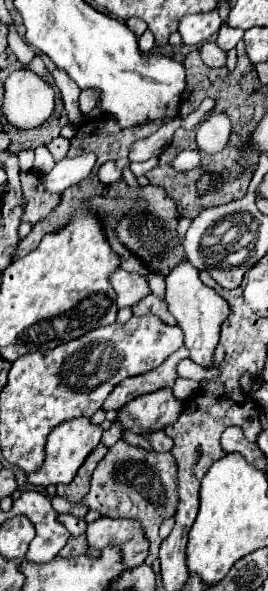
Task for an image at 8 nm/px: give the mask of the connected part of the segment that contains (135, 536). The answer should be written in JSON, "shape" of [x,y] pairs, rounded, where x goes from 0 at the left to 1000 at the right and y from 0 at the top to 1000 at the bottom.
{"shape":[[[366,876],[328,887],[321,910],[328,924],[358,931],[388,931],[388,924],[440,924],[478,961],[522,958],[552,937],[552,914],[537,910],[522,887],[470,876]]]}

